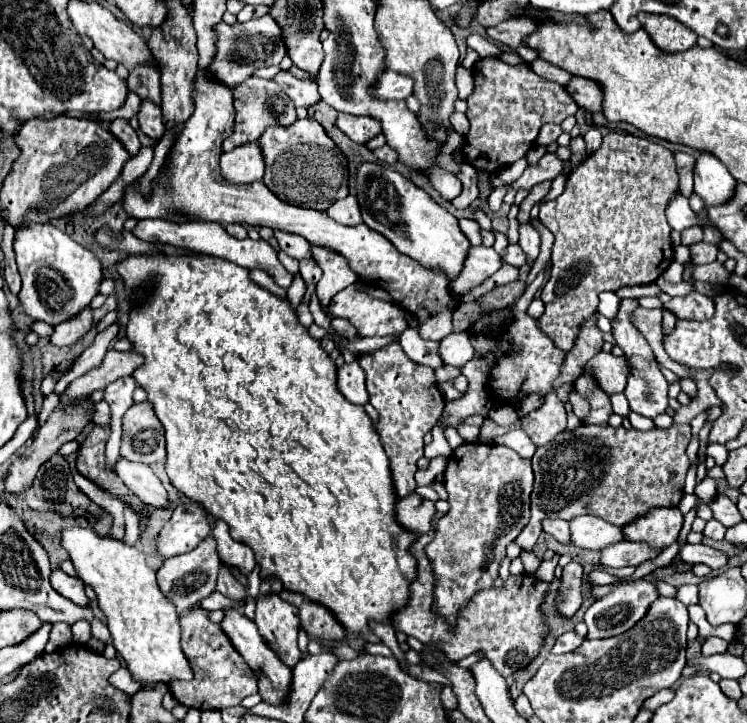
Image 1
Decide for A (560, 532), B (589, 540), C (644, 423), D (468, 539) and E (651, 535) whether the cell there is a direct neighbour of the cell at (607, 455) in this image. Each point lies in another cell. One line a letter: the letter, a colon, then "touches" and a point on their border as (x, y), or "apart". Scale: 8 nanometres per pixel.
A: touches (552, 518)
B: touches (598, 517)
C: touches (643, 430)
D: touches (529, 500)
E: touches (648, 512)

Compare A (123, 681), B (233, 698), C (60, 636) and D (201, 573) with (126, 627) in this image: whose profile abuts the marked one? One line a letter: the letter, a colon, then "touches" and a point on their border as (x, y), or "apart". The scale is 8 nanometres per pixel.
A: touches (132, 677)
B: touches (184, 655)
C: apart
D: touches (165, 595)

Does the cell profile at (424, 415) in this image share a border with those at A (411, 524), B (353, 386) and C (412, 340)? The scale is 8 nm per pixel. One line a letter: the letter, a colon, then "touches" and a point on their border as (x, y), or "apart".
A: touches (406, 494)
B: touches (364, 379)
C: touches (412, 359)

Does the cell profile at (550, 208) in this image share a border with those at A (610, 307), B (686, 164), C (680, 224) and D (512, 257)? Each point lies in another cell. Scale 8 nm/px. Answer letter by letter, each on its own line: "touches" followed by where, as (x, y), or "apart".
A: touches (600, 294)
B: touches (677, 172)
C: touches (665, 211)
D: apart

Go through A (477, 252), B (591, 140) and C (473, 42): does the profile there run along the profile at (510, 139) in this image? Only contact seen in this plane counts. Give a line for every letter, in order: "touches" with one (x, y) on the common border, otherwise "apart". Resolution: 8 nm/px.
A: apart
B: apart
C: touches (489, 57)

